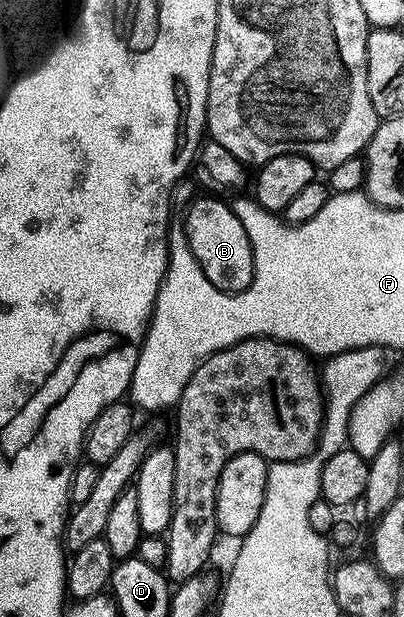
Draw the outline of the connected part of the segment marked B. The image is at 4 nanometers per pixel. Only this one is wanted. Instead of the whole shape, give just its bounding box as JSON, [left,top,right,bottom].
[185,196,256,295]

